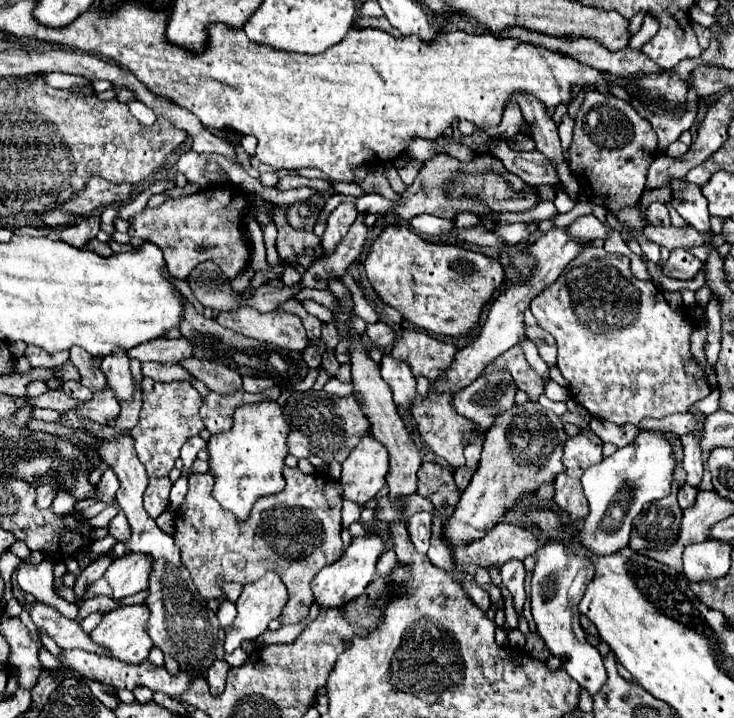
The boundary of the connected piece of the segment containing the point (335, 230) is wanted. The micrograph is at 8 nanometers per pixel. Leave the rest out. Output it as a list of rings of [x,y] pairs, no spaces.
[[[343,202],[343,204],[339,204],[339,206],[329,214],[327,230],[325,230],[325,234],[323,234],[323,254],[325,254],[325,258],[335,252],[337,244],[341,242],[341,238],[349,232],[351,224],[355,222],[357,214],[359,214],[359,212],[355,210],[353,202]]]

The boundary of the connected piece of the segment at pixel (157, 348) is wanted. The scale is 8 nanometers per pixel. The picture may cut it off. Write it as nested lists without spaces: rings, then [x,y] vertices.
[[[157,338],[145,344],[139,344],[137,348],[131,348],[127,354],[129,358],[137,358],[141,362],[153,360],[159,364],[179,364],[179,360],[189,358],[193,354],[193,344],[183,338],[177,338],[177,340]]]

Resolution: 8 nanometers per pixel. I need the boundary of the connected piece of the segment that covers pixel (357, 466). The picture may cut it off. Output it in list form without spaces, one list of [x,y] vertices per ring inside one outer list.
[[[363,436],[343,462],[339,480],[345,490],[343,498],[357,504],[371,500],[385,486],[387,468],[389,458],[385,446],[373,436]]]

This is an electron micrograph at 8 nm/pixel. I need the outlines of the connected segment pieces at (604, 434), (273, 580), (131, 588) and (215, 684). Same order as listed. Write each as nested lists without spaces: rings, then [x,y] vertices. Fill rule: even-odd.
[[[593,418],[589,428],[603,440],[603,442],[611,442],[615,444],[617,448],[623,448],[627,444],[631,444],[639,432],[637,426],[633,424],[623,424],[623,426],[617,426],[617,424],[611,424],[607,420],[597,420]]]
[[[267,572],[263,578],[259,578],[251,584],[245,584],[243,592],[237,600],[239,614],[233,622],[233,630],[227,632],[227,636],[225,636],[225,644],[223,644],[225,652],[231,654],[235,648],[241,646],[243,640],[255,640],[259,634],[263,634],[267,630],[267,624],[283,612],[285,604],[287,604],[287,588],[281,580],[281,576],[277,576],[277,572]]]
[[[129,552],[123,558],[115,558],[113,564],[105,570],[105,574],[87,588],[85,598],[93,596],[109,596],[109,598],[125,598],[133,596],[147,588],[147,580],[151,576],[153,556],[141,554],[141,552]]]
[[[215,660],[211,664],[211,668],[207,670],[207,682],[209,682],[209,690],[213,694],[221,694],[225,690],[225,678],[229,672],[229,664],[225,660]]]

